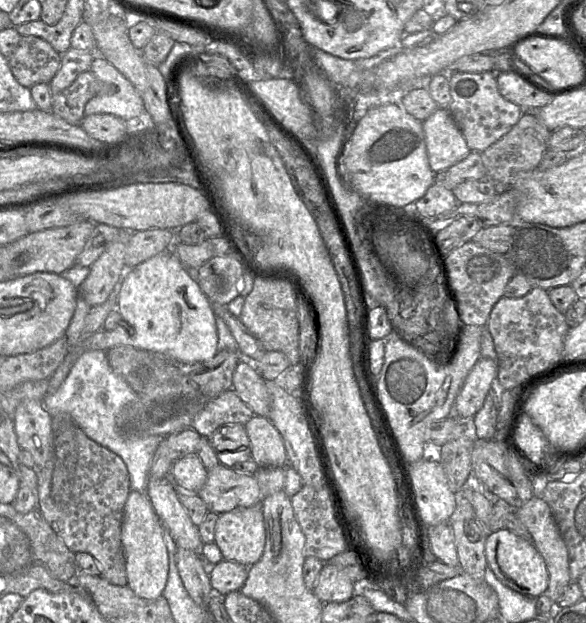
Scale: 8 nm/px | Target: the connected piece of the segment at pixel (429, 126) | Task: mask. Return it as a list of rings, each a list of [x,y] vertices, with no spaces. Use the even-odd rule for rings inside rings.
[[[438,107],[422,122],[422,128],[429,166],[435,174],[458,163],[470,153],[448,108]]]

